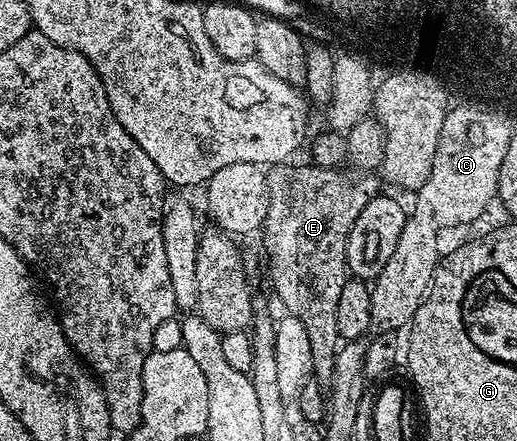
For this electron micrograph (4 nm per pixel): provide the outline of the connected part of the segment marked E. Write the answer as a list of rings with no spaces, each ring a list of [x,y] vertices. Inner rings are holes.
[[[276,165],[270,171],[268,212],[262,228],[264,251],[268,254],[272,287],[276,290],[281,305],[284,306],[283,310],[287,314],[298,317],[298,321],[302,321],[302,326],[310,336],[312,375],[317,383],[328,385],[332,381],[336,352],[338,344],[341,342],[338,333],[338,297],[342,297],[342,289],[350,281],[344,261],[344,242],[348,239],[354,221],[358,221],[358,213],[362,213],[362,209],[366,209],[366,205],[375,195],[381,194],[381,180],[379,178],[376,180],[372,176],[375,174],[372,173],[348,176],[344,169],[334,167],[288,166],[292,165]]]

